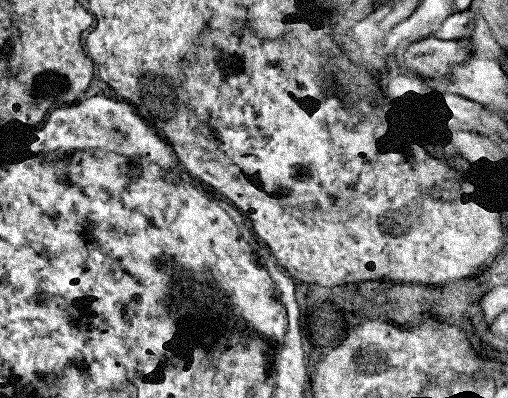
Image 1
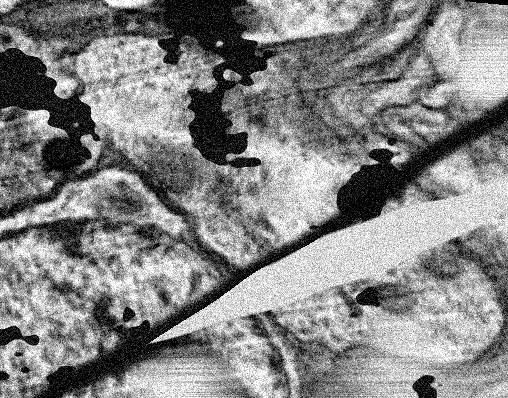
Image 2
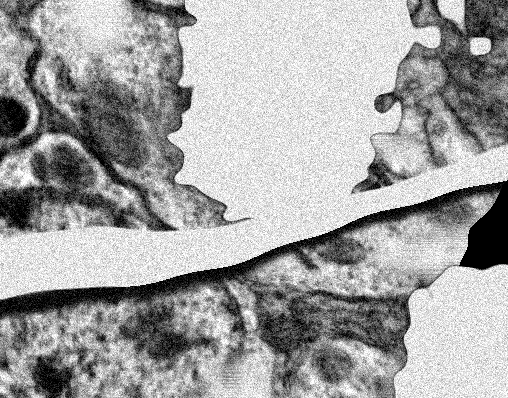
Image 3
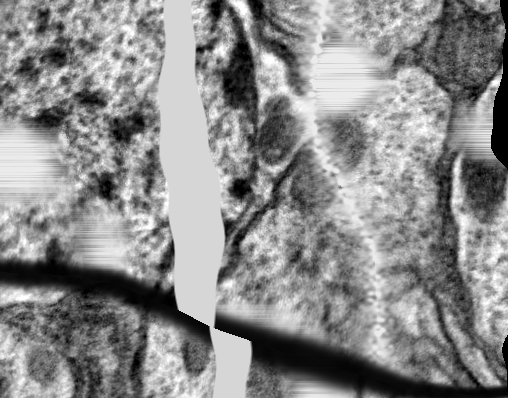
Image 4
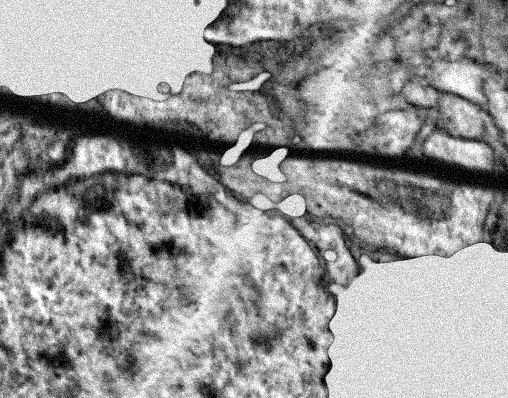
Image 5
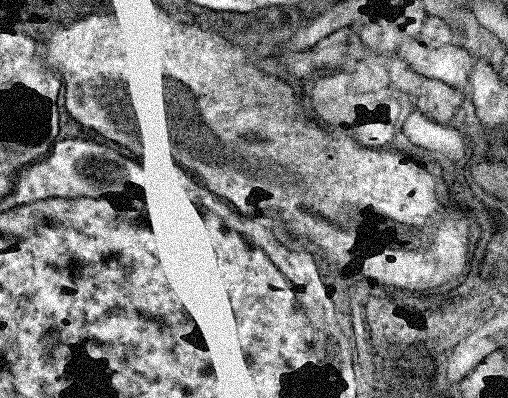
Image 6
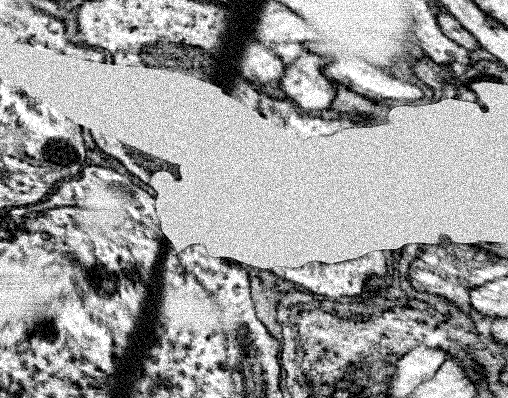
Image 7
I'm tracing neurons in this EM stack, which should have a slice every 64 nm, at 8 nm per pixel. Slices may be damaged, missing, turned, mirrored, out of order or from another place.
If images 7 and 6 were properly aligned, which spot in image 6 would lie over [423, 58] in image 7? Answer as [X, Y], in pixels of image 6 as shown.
[466, 101]

